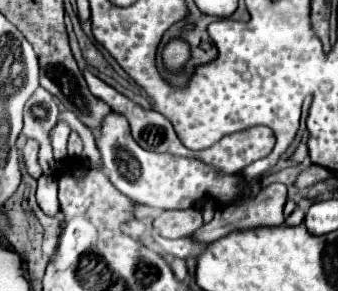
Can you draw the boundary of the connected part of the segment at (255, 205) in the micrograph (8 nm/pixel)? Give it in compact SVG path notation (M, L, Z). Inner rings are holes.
M271 183L267 187L263 187L255 197L251 197L249 201L243 201L239 205L229 205L229 207L221 207L215 211L215 217L211 223L203 225L201 229L197 229L191 239L197 243L213 243L219 237L225 237L231 231L237 229L251 229L251 227L263 227L263 225L283 225L285 217L283 217L283 205L287 201L287 187L283 183Z

